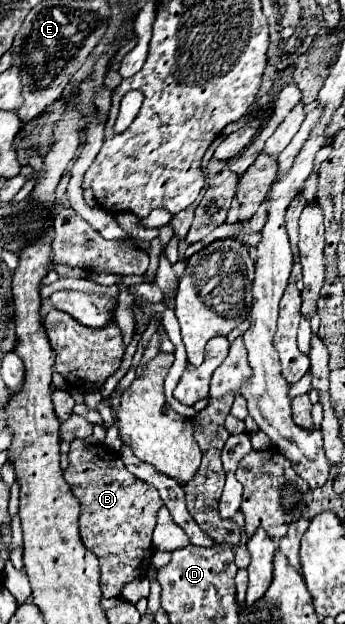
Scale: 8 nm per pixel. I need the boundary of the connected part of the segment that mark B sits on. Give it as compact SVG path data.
M74 440L68 454L70 466L64 470L64 478L72 494L82 504L80 536L84 546L98 556L100 562L100 588L104 598L120 596L126 582L146 576L150 566L152 530L156 526L156 512L164 504L150 484L136 480L126 468L120 456L102 444L90 444Z

